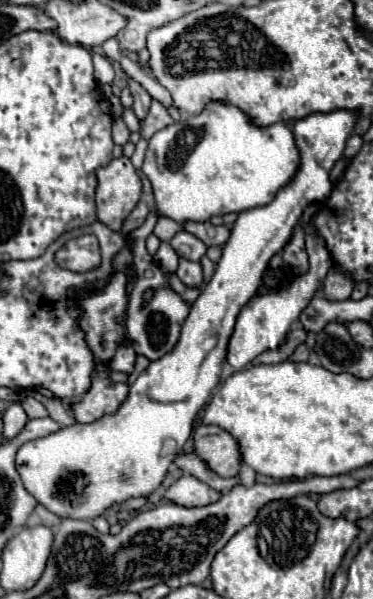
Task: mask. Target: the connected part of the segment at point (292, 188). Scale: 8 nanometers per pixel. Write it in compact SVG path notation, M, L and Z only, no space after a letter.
M335 109L329 113L311 113L295 121L293 135L301 153L297 175L269 205L239 215L223 247L215 275L191 305L177 347L153 361L135 379L127 399L115 413L103 415L93 423L61 427L47 437L19 447L17 471L37 503L61 519L93 521L105 515L115 503L131 497L147 497L161 485L171 461L193 431L195 413L207 403L207 397L211 397L211 391L221 379L223 345L231 337L239 309L257 295L269 259L283 249L303 209L331 193L329 173L343 157L357 115L353 109Z

